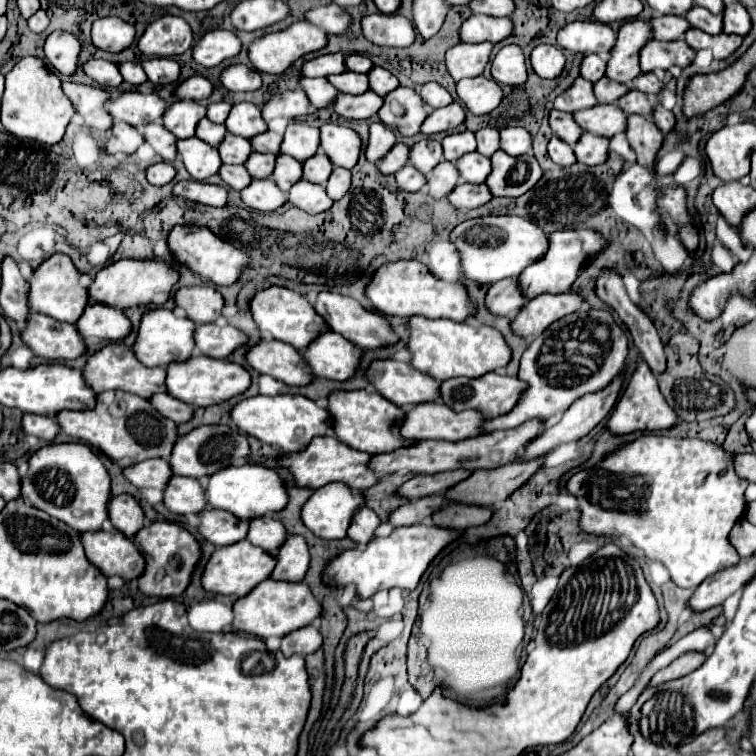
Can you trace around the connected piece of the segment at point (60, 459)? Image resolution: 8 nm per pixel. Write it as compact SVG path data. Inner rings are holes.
M50 443L30 457L28 475L22 481L22 497L80 533L98 531L108 519L110 475L88 445Z

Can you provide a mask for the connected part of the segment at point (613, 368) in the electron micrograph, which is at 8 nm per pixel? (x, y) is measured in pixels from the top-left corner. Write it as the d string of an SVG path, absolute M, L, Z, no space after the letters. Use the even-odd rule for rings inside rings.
M576 311L554 321L544 333L536 335L520 359L518 379L528 383L518 405L506 415L486 423L486 431L514 429L534 417L552 419L582 395L604 389L622 369L628 355L628 337L614 321L610 311Z

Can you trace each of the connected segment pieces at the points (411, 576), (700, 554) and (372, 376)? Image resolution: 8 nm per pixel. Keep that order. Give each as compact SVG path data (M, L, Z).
M410 525L410 527L396 527L388 537L374 537L366 551L350 549L342 553L338 559L334 559L326 573L324 581L328 585L348 585L354 583L358 589L360 597L372 597L380 589L390 589L390 587L400 587L414 591L432 563L432 559L452 541L460 537L460 531L448 529L448 527L438 527L438 525Z
M642 435L640 439L636 439L630 445L624 445L622 449L618 449L616 453L608 455L606 459L602 459L594 469L590 471L576 471L570 481L568 481L568 491L580 501L580 509L582 509L582 517L580 517L580 527L588 533L594 535L610 535L612 531L618 531L620 535L628 537L640 551L644 551L644 555L652 561L658 561L662 565L666 565L672 581L678 587L686 587L686 589L696 589L706 577L718 573L718 569L726 569L730 565L736 565L740 561L734 545L730 543L728 535L732 531L732 527L740 521L740 517L744 515L746 509L746 499L744 499L744 491L748 487L746 479L740 479L734 471L734 453L724 451L722 447L710 443L710 441L702 441L702 439L676 439L676 437L662 437L662 435Z
M394 359L374 361L366 375L376 391L398 407L440 401L440 383L424 373L418 373L418 369L408 363Z

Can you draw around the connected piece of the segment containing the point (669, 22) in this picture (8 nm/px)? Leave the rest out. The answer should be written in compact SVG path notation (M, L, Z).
M678 15L654 17L650 23L654 25L654 39L660 39L660 41L678 41L684 37L688 29L692 29L688 19Z

